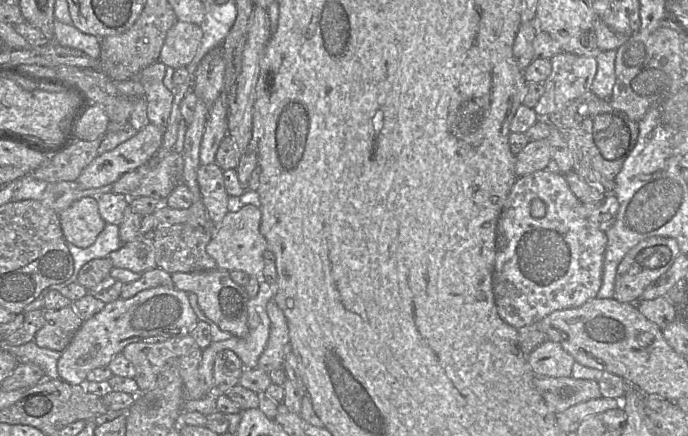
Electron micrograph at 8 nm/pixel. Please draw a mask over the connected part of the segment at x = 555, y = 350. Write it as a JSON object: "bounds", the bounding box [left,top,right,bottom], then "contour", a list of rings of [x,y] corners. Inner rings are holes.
{"bounds":[527,340,575,377],"contour":[[[547,340],[527,356],[535,376],[571,377],[575,359],[558,343]]]}

